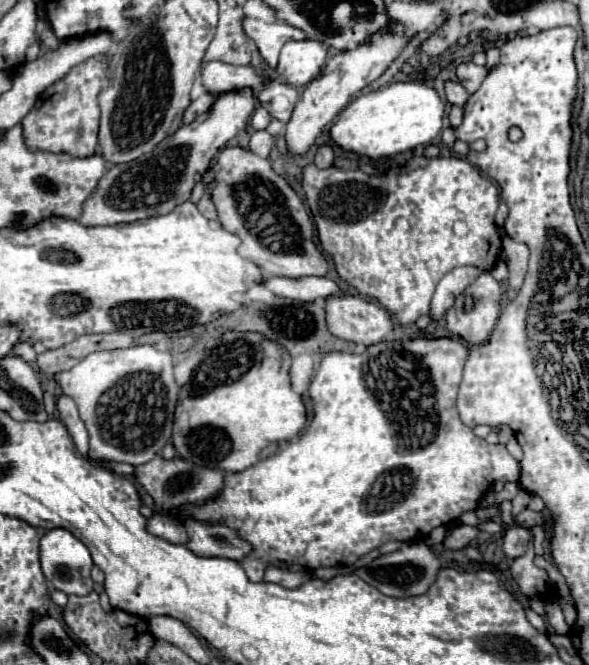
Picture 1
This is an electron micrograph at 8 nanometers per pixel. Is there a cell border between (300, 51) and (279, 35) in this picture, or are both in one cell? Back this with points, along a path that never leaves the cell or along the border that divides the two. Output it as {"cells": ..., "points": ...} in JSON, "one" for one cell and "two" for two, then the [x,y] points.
{"cells":"two","points":[[274,70],[278,65],[279,55],[282,51],[282,48],[284,47],[284,44],[287,44],[292,40],[300,41],[307,39]]}

